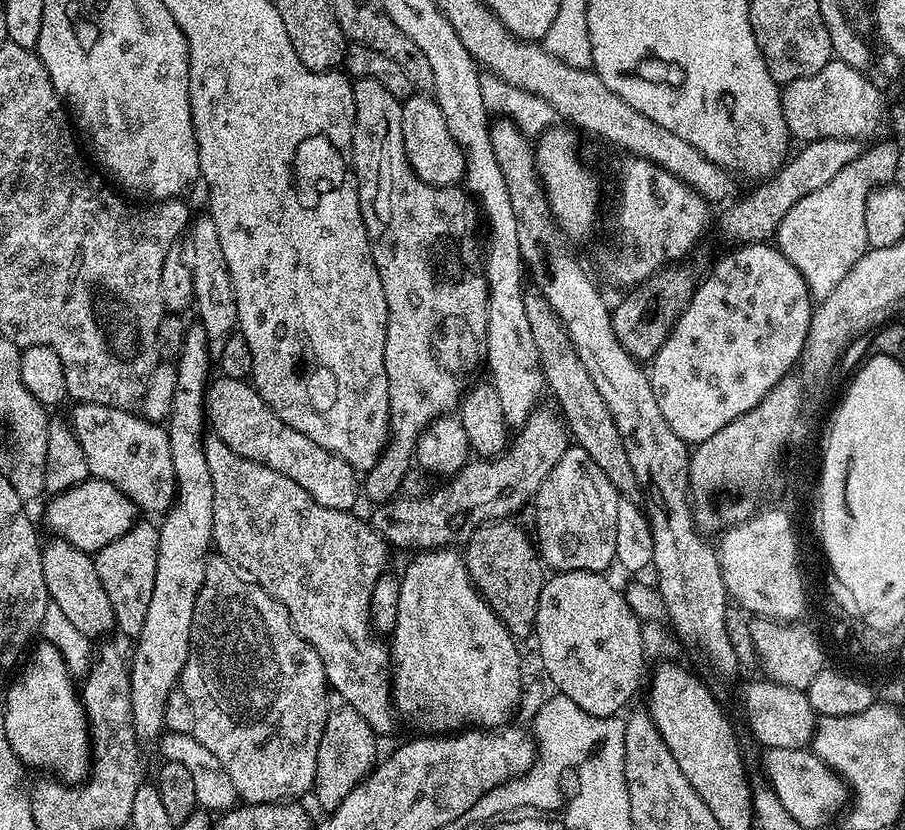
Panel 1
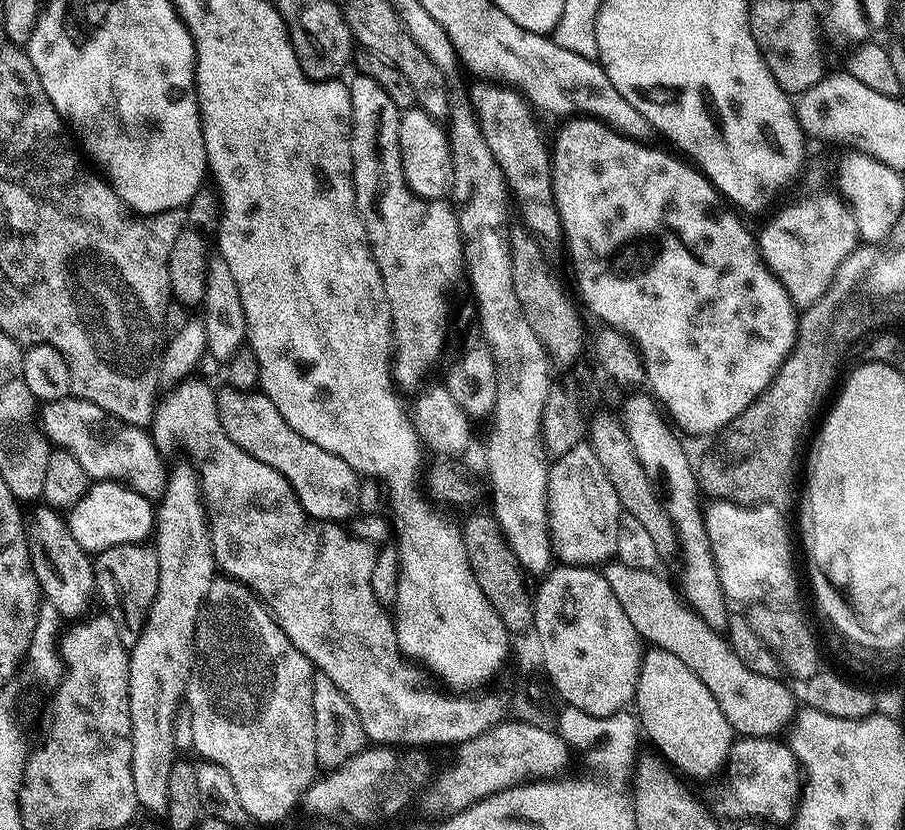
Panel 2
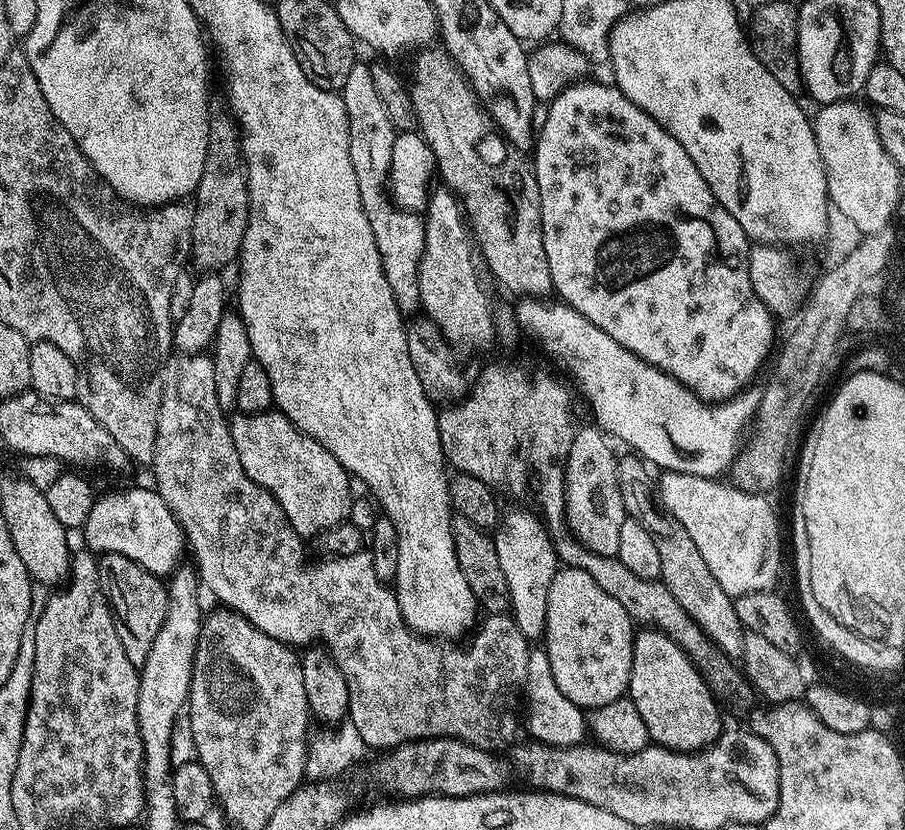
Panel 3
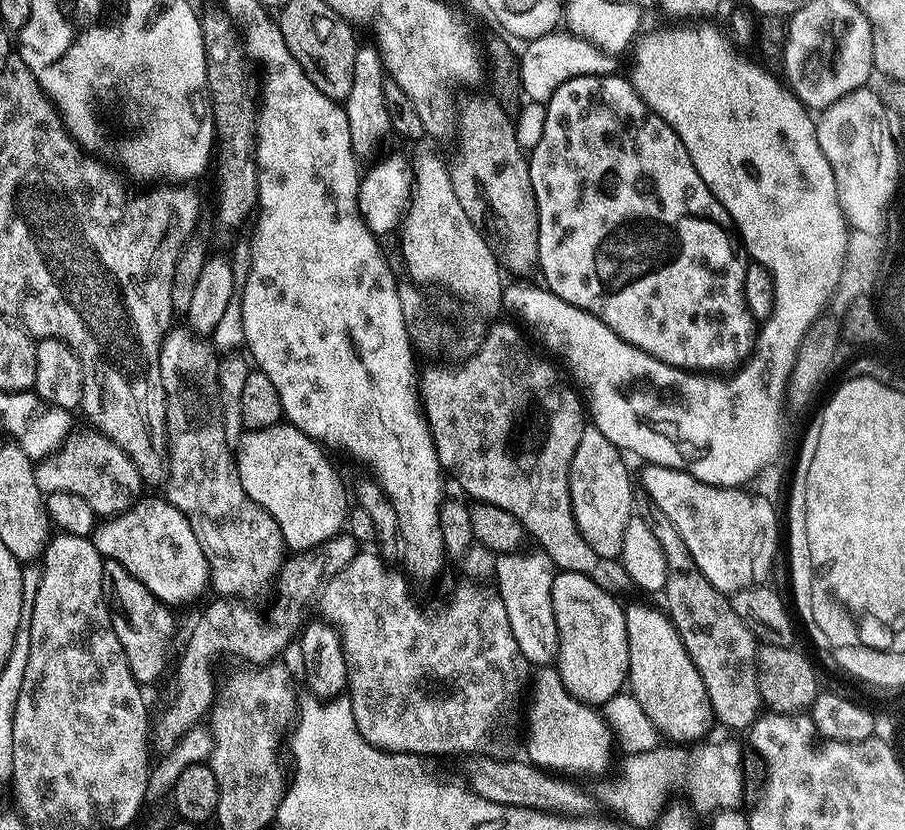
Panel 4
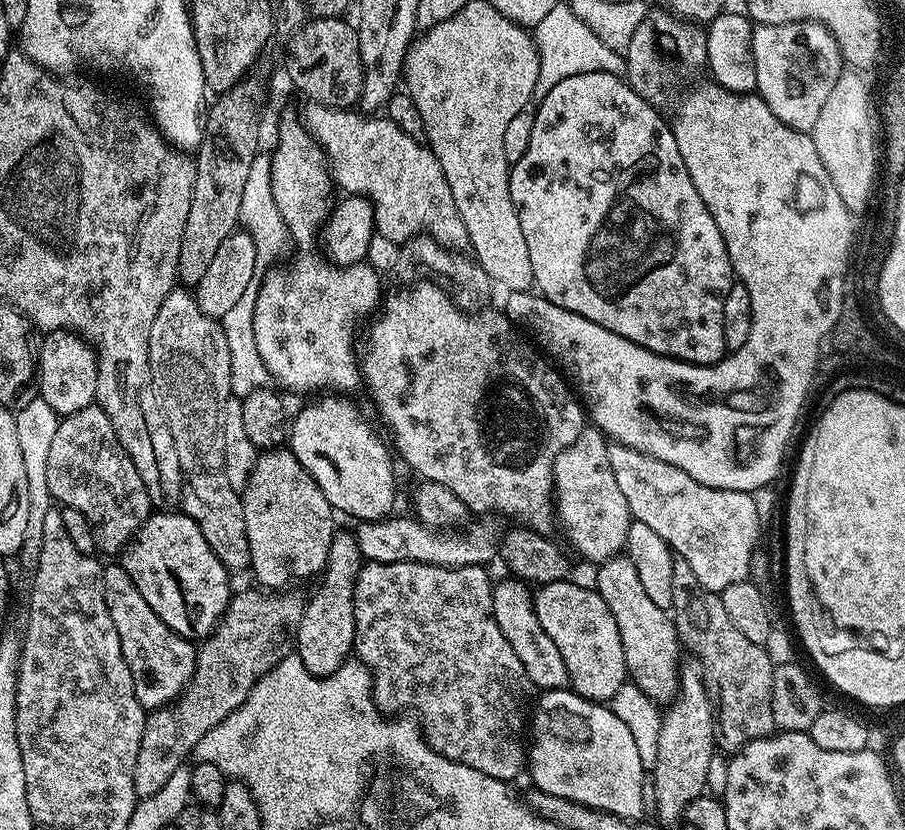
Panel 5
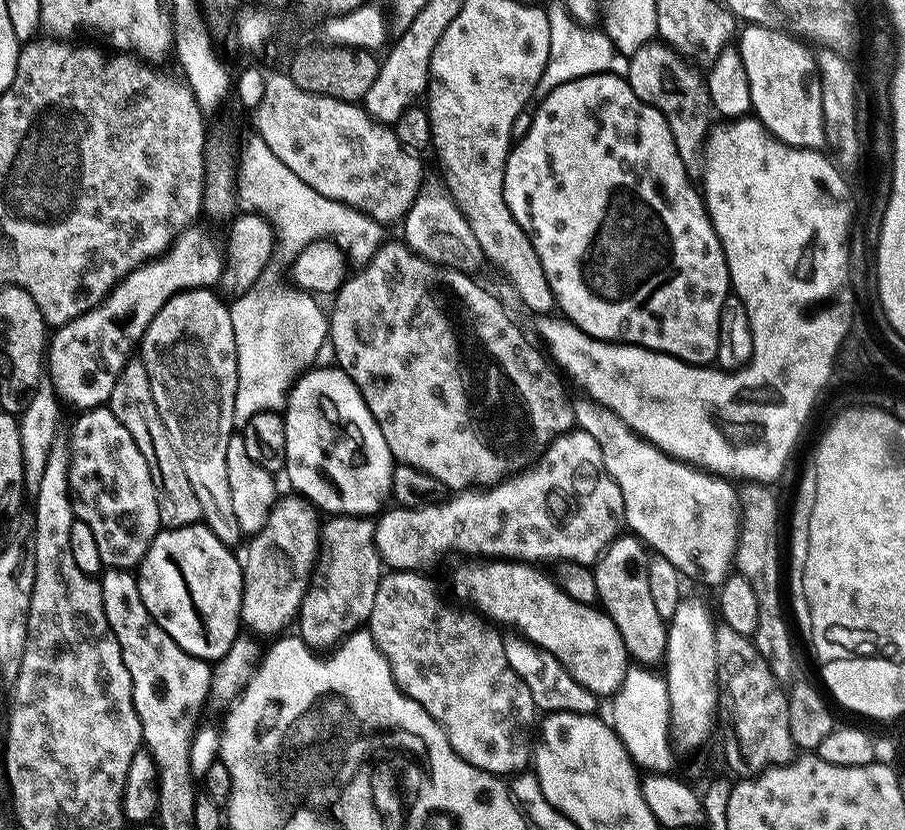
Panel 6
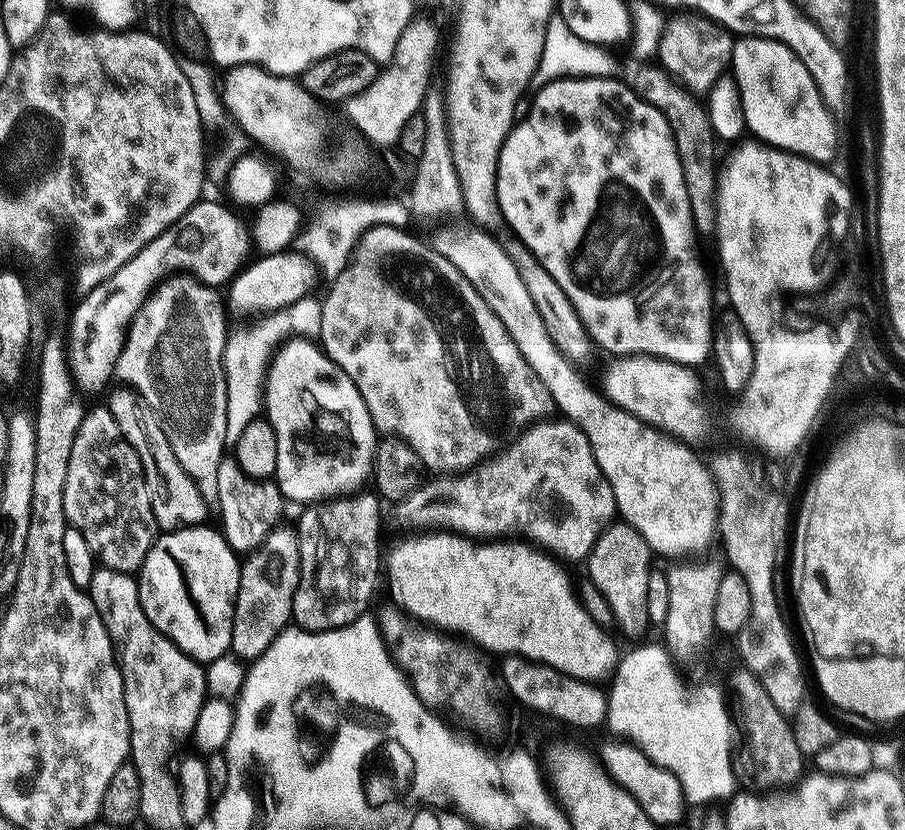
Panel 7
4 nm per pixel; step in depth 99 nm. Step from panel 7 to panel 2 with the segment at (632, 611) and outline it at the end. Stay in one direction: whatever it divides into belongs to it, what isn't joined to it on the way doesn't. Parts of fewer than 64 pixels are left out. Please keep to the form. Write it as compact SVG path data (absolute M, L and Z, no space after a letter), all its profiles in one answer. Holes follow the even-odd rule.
M653 647L645 651L638 674L634 715L647 743L649 740L677 773L710 776L719 773L727 763L734 739L730 722L718 710L714 694L702 686L702 678L686 662L674 658L674 654Z

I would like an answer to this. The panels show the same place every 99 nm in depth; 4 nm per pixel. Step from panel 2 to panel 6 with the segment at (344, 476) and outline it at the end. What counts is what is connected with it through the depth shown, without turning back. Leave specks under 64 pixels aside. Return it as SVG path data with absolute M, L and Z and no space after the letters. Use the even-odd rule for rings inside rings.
M299 494L291 495L281 495L277 499L266 522L249 539L252 541L248 544L248 557L242 560L244 589L240 619L251 633L262 638L283 633L283 628L297 619L308 581L312 579L312 569L316 566L316 554L320 550L322 520L316 517L317 505Z

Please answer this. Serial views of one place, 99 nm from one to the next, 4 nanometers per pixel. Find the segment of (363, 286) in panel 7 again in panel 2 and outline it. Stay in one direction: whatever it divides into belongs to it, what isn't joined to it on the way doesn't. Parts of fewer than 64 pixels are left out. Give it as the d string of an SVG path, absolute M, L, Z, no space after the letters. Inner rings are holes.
M619 562L605 563L602 571L626 618L630 618L634 630L638 630L641 641L653 648L666 650L674 654L674 658L686 662L686 666L690 666L690 670L702 678L702 686L714 694L718 710L726 714L726 722L730 722L737 737L775 737L789 727L798 711L798 700L796 704L791 690L781 679L754 674L754 670L750 670L750 666L746 666L742 658L734 654L727 639L690 607L677 585L675 588L666 577L659 576L659 571L638 570Z

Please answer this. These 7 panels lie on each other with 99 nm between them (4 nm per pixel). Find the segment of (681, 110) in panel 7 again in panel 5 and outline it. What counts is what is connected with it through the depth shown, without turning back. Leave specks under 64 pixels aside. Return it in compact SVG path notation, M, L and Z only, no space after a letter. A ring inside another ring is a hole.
M668 10L653 11L645 20L638 25L638 30L634 30L634 38L630 38L630 46L624 53L624 70L628 85L638 93L645 102L653 106L661 106L687 80L695 81L701 71L705 71L708 55L706 54L706 32L703 27L686 19L679 19Z

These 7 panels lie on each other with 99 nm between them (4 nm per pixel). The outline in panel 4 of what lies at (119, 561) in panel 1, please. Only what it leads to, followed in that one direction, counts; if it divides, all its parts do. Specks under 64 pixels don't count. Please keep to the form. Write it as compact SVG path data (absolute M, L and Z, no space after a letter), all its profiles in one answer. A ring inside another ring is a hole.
M113 560L104 562L104 594L112 611L114 634L118 634L122 650L126 650L126 662L130 662L134 678L141 686L154 683L167 668L169 671L170 661L173 659L172 643L176 640L173 609L154 598L154 594L150 594L150 590L146 590L146 586L142 586L142 582L134 578L134 574L130 574Z

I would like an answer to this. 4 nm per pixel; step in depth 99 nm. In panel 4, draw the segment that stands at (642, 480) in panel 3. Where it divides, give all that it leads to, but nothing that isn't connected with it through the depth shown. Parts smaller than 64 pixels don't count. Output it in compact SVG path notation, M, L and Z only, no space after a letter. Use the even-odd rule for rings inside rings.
M653 511L651 515L647 517L648 525L654 533L654 538L658 538L658 542L662 546L662 554L666 554L666 586L662 599L668 603L666 611L686 646L686 654L690 654L698 674L702 676L715 723L721 724L724 728L751 729L753 722L762 715L758 670L756 669L757 638L748 629L746 622L742 622L742 618L738 618L738 614L734 614L731 599L715 588L706 578L706 574L702 574L702 570L698 570L690 550L686 550L686 542L682 542L682 534L678 534L678 530L674 530L674 522L670 522L670 518L666 518L661 512Z

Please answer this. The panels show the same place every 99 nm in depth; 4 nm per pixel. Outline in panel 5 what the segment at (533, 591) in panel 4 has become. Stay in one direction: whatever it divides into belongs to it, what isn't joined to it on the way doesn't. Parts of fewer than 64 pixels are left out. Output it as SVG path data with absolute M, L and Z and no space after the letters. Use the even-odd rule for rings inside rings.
M497 579L492 589L494 618L506 642L514 646L514 654L518 654L518 659L526 670L529 685L536 690L569 687L566 662L562 662L562 654L558 654L558 646L554 646L546 630L542 630L542 622L538 622L533 589L523 580L507 579Z

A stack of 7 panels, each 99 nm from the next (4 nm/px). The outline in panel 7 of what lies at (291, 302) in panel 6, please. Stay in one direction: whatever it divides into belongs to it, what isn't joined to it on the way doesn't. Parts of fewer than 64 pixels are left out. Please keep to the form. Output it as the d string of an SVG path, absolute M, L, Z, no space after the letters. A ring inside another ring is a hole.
M315 295L303 296L285 308L279 308L271 314L259 317L257 324L249 328L240 328L229 335L224 347L224 373L226 374L226 438L235 442L242 438L242 430L250 426L252 420L261 415L264 402L266 377L272 363L274 353L289 338L316 338L320 335L322 326L322 303L315 300Z

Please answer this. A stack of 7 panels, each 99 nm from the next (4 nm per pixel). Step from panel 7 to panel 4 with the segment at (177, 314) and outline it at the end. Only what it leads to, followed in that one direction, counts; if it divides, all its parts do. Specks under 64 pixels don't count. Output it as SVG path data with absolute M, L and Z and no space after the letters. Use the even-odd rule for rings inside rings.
M172 326L160 347L162 390L168 407L168 483L166 499L190 522L202 554L206 554L210 588L224 598L244 598L255 588L275 581L280 565L286 559L284 539L274 518L260 509L242 490L233 449L226 442L226 430L220 405L218 370L221 357L212 347L211 339L187 326Z

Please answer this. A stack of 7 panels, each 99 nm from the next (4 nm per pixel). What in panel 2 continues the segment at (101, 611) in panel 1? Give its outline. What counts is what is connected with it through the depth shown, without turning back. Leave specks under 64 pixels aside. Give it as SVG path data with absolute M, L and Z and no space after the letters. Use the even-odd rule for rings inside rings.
M40 506L27 521L26 531L34 574L40 583L41 597L52 604L62 618L81 617L78 615L94 600L96 592L93 557L84 552L78 542L74 542L74 534L70 534L67 519L55 508Z

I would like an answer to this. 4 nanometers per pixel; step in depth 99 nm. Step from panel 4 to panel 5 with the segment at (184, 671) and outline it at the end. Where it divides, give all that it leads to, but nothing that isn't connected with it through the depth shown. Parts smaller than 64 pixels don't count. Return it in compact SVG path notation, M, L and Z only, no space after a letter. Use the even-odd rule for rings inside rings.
M251 587L229 599L228 609L216 629L199 645L196 669L179 700L167 708L147 713L142 742L138 742L138 762L134 762L134 790L139 799L157 794L174 770L195 753L198 742L202 742L218 722L241 708L252 687L293 651L305 597L292 592L296 590Z

